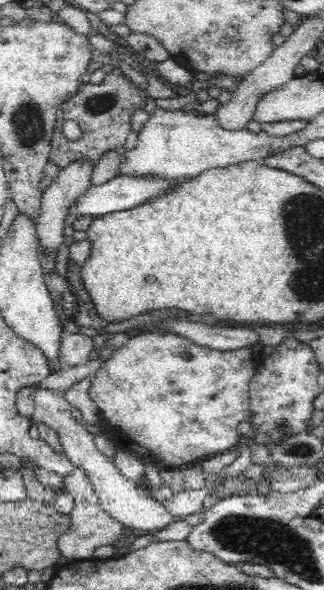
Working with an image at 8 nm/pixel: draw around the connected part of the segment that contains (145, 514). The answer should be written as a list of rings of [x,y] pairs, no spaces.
[[[48,388],[33,389],[35,409],[33,411],[33,421],[58,432],[58,438],[62,442],[62,450],[73,466],[84,470],[88,480],[94,486],[94,493],[98,496],[100,506],[115,518],[118,523],[130,529],[142,529],[146,533],[154,533],[157,530],[166,528],[176,518],[156,501],[152,501],[140,490],[139,482],[128,480],[122,475],[112,460],[101,454],[94,445],[92,430],[82,422],[79,415],[72,410],[72,407],[63,395],[55,390]]]

